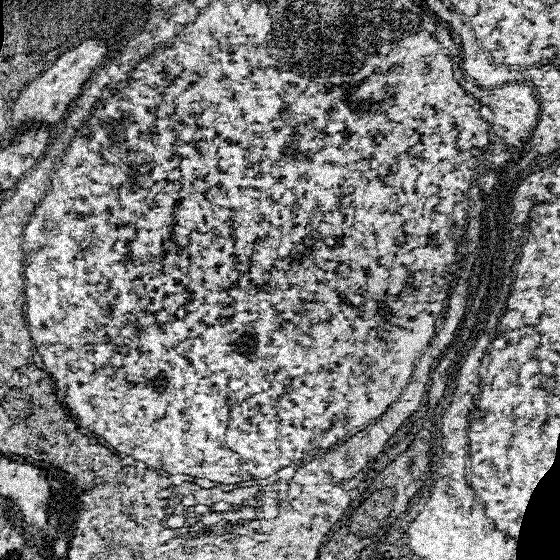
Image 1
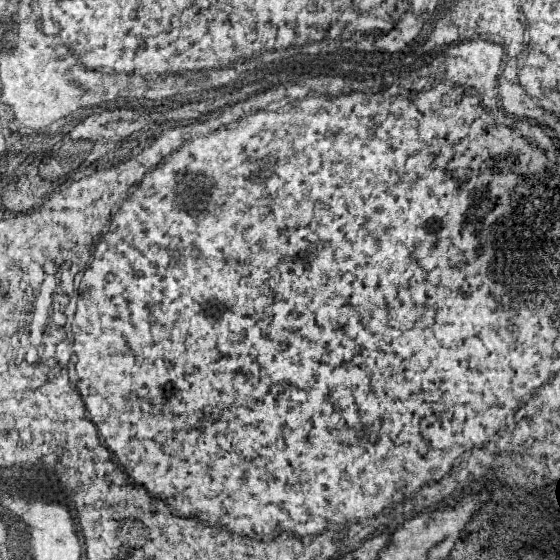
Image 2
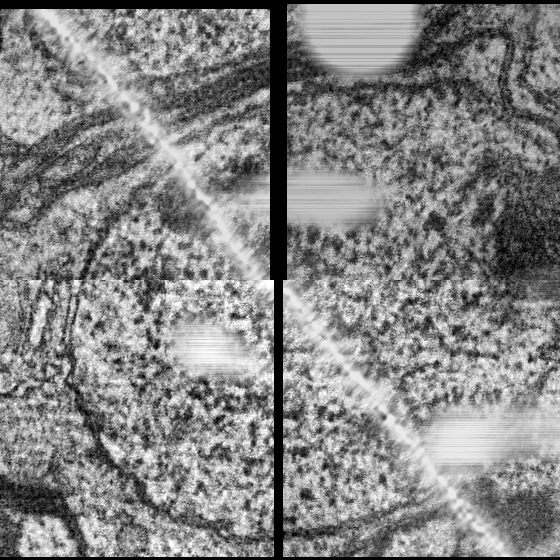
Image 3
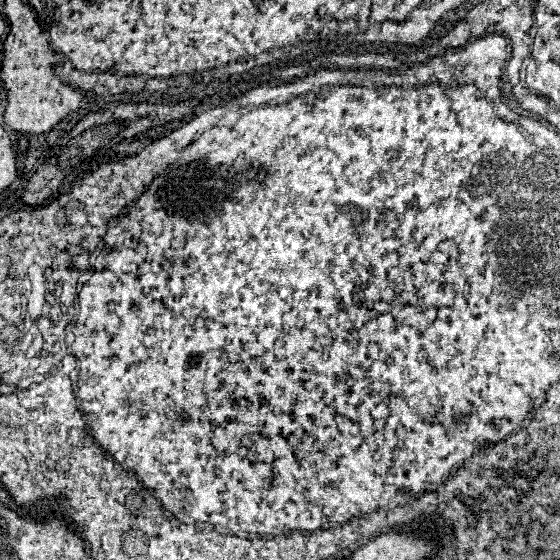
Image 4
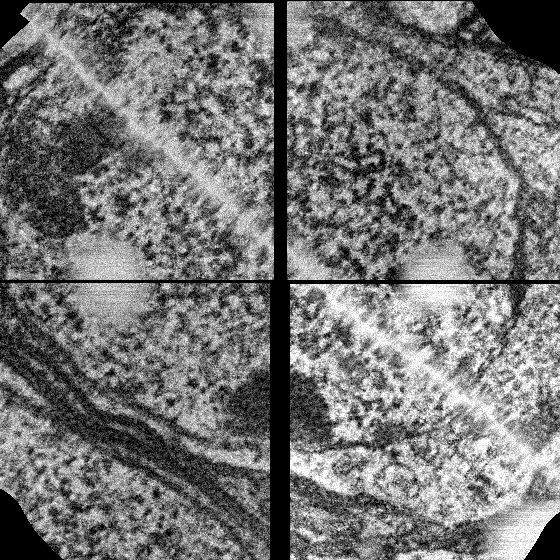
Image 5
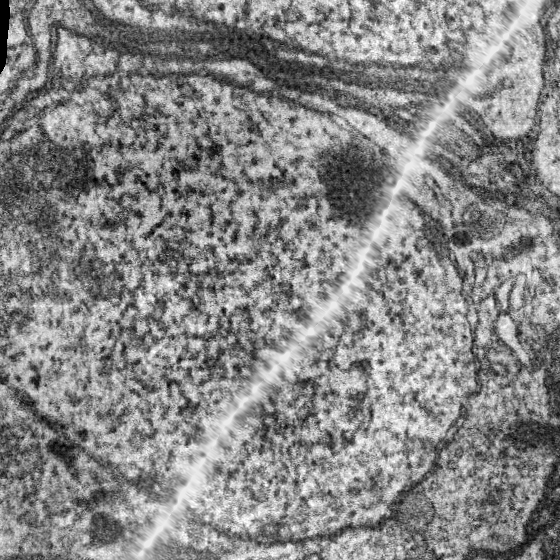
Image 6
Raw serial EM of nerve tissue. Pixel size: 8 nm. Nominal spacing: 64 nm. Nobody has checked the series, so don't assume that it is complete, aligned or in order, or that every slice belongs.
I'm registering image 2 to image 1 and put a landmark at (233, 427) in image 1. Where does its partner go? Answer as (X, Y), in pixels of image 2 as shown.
(129, 311)

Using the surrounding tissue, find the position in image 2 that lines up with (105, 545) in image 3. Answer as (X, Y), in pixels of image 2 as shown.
(107, 543)

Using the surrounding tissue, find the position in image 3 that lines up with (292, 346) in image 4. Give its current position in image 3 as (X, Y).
(300, 345)

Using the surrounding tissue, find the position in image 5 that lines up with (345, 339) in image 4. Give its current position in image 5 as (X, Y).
(261, 189)

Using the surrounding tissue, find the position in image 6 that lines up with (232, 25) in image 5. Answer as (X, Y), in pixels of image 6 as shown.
(82, 429)

